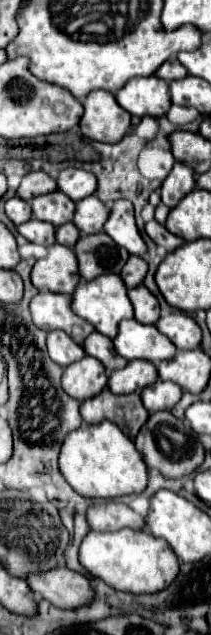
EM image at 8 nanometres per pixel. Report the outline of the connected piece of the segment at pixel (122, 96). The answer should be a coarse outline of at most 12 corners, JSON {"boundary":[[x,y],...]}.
{"boundary":[[132,78],[116,94],[132,116],[164,116],[168,82]]}

